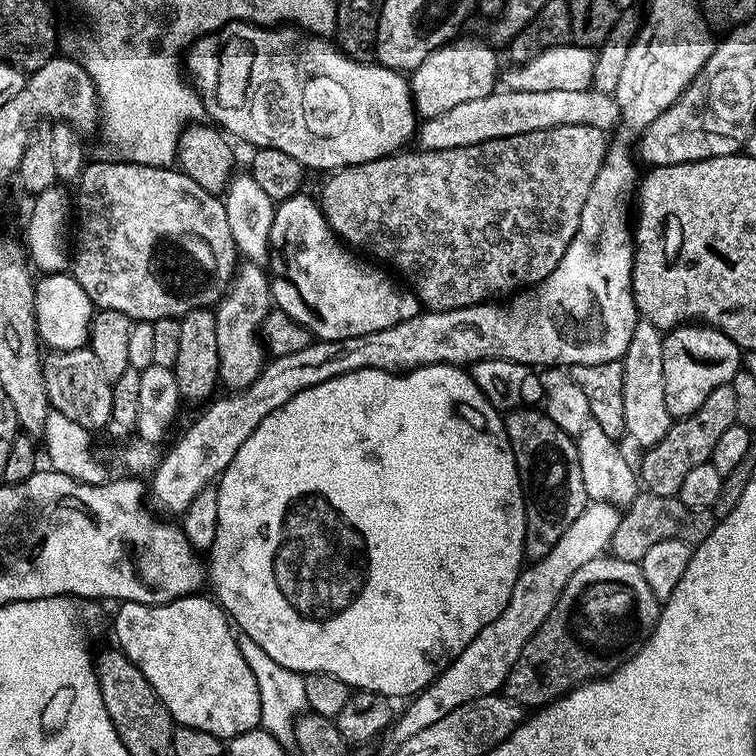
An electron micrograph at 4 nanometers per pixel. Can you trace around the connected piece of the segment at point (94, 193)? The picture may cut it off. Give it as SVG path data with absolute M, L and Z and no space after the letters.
M100 160L97 164L85 163L78 179L80 193L74 196L74 212L80 215L80 229L74 232L74 247L70 252L70 274L90 294L93 305L97 309L118 310L126 314L134 322L154 321L162 318L185 316L195 308L212 308L224 298L226 285L233 279L238 268L238 251L234 235L231 234L229 219L224 209L224 201L219 195L207 192L184 171L172 166L157 166L154 164L111 164L108 160Z

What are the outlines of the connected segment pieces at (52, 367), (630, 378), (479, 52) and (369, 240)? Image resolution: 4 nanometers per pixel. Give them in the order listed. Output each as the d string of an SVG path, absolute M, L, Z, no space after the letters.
M85 346L65 352L52 350L43 357L42 363L49 405L59 415L70 417L83 428L103 429L110 420L113 381L108 380L102 372L102 366L98 364L98 358L94 358L92 349Z
M637 319L634 334L630 337L630 346L622 361L624 378L622 380L622 403L626 413L624 431L627 439L641 444L641 449L653 448L670 430L674 417L666 410L666 394L662 382L662 346L665 333L649 320Z
M457 38L431 52L410 76L412 94L422 105L423 115L437 116L450 106L458 106L458 102L474 102L474 98L486 98L491 94L497 87L501 71L495 51L497 49L491 43Z
M562 124L557 128L538 130L530 134L518 134L510 138L494 138L486 142L478 142L474 146L458 146L444 150L426 148L416 152L400 152L385 154L374 160L361 164L350 164L346 168L333 171L332 176L324 184L318 195L320 209L332 231L340 237L345 245L383 262L393 264L405 276L407 287L415 292L425 309L433 312L445 312L451 308L465 308L471 304L496 298L499 292L508 292L511 288L520 288L523 284L535 286L541 283L562 262L562 254L566 254L566 246L570 246L570 238L578 234L578 222L582 222L582 206L586 206L586 198L590 194L590 186L594 186L594 178L598 178L598 170L605 160L608 136L589 124Z

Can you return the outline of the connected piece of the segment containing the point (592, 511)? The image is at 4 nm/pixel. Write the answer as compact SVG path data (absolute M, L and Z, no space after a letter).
M589 502L582 514L570 522L566 534L554 542L554 550L550 550L546 558L529 563L521 571L520 577L514 582L510 602L506 602L506 610L502 610L502 614L498 614L490 626L481 630L468 643L466 650L462 650L462 654L439 673L427 688L407 701L408 709L401 716L399 713L395 717L390 736L393 736L396 744L406 742L406 738L418 734L418 730L426 730L426 726L434 726L434 722L438 722L438 718L446 718L450 710L458 710L458 706L483 696L497 695L503 689L514 662L518 662L526 642L530 642L538 626L546 622L546 614L554 610L554 602L562 594L566 582L570 582L570 578L574 578L574 574L578 574L586 562L594 562L594 558L609 551L621 513L621 509L611 502Z

